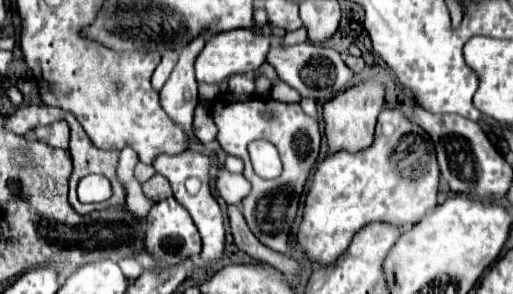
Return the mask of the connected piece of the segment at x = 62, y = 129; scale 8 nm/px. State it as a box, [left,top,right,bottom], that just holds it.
[35,122,69,152]

